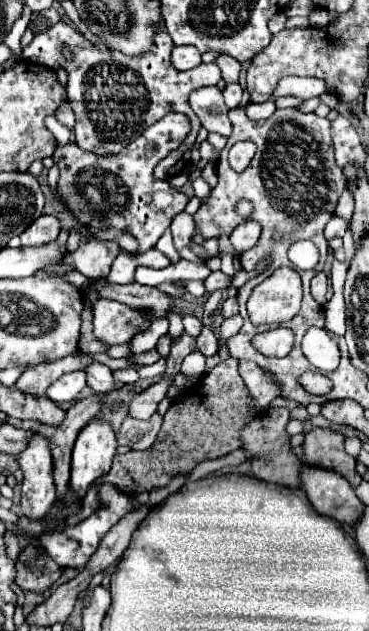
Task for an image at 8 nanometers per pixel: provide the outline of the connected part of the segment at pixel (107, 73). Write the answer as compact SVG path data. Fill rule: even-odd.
M58 22L50 30L34 36L32 44L24 48L24 60L36 62L36 64L50 66L50 68L66 68L68 70L68 98L72 104L72 110L76 114L76 146L80 146L86 152L94 152L100 156L118 154L132 138L138 138L142 130L154 122L158 122L168 112L182 112L192 122L192 132L184 140L182 148L172 152L161 160L154 169L154 178L168 180L180 172L184 172L190 166L190 150L196 142L200 120L188 106L188 96L192 90L216 84L220 80L220 68L216 64L202 64L198 68L178 72L170 62L170 52L174 48L174 42L166 30L158 30L154 34L154 42L148 52L126 58L118 50L108 50L108 46L94 46L86 38L82 38L80 32L74 32L72 26L66 26L64 22ZM70 46L74 52L74 60L64 60L63 48Z

